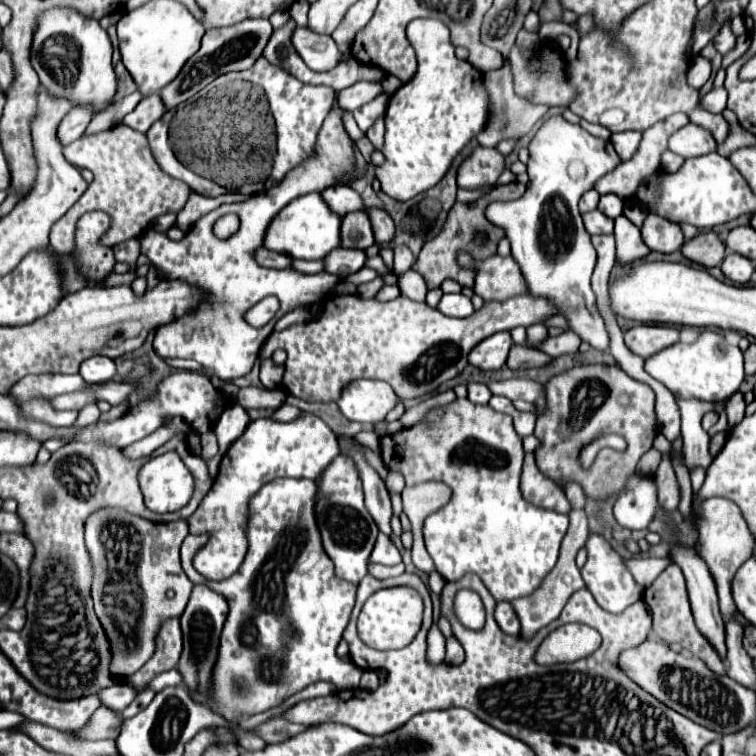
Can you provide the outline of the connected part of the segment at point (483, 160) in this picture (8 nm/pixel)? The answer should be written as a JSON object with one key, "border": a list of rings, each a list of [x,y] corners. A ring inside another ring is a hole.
{"border":[[[477,147],[469,159],[465,159],[457,173],[457,183],[461,189],[477,191],[483,187],[493,189],[505,167],[505,159],[495,149]]]}

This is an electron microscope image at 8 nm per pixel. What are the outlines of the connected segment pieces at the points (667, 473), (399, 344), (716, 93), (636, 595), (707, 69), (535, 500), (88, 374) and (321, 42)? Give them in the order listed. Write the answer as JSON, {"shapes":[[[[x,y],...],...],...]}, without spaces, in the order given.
{"shapes":[[[[663,455],[655,471],[655,477],[657,477],[657,491],[659,491],[661,505],[665,505],[665,509],[669,511],[675,511],[681,501],[681,491],[679,491],[679,483],[677,483],[677,477],[669,459],[671,459],[669,455]]],[[[331,293],[323,299],[323,313],[319,319],[305,325],[293,325],[283,331],[273,331],[263,343],[259,357],[269,359],[277,349],[283,349],[287,353],[283,387],[291,395],[305,401],[337,401],[339,391],[353,379],[381,379],[393,387],[401,401],[407,401],[433,393],[441,383],[457,377],[467,367],[467,355],[471,349],[493,333],[511,331],[515,327],[531,327],[535,323],[547,321],[553,315],[561,315],[559,307],[549,299],[537,297],[533,293],[517,295],[509,301],[489,301],[467,319],[447,317],[439,309],[431,309],[425,303],[417,305],[403,295],[383,303],[377,299],[363,299],[359,295]]],[[[724,86],[713,87],[707,95],[703,95],[701,99],[701,107],[711,111],[711,113],[723,113],[727,107],[727,91]]],[[[591,533],[587,537],[587,543],[585,543],[585,549],[587,549],[587,563],[583,565],[581,569],[581,575],[585,579],[585,585],[587,589],[593,593],[595,601],[609,613],[617,615],[617,613],[623,613],[629,605],[633,605],[635,601],[639,601],[643,597],[643,587],[633,579],[629,567],[625,565],[627,559],[623,559],[611,545],[609,541],[603,537],[603,535],[597,535],[597,533]]],[[[697,55],[693,59],[689,71],[687,71],[687,83],[691,87],[695,87],[695,89],[701,89],[705,85],[705,81],[709,79],[709,75],[711,75],[711,63],[707,59]]],[[[525,453],[523,475],[521,475],[521,493],[533,505],[541,505],[541,507],[553,509],[557,513],[571,511],[571,503],[565,497],[563,489],[551,477],[547,477],[539,471],[533,453]]],[[[89,357],[89,361],[81,365],[79,375],[89,383],[105,383],[117,375],[117,367],[115,361],[109,357]]],[[[305,27],[295,29],[293,45],[313,71],[329,71],[341,63],[341,51],[329,35],[317,35]]]]}

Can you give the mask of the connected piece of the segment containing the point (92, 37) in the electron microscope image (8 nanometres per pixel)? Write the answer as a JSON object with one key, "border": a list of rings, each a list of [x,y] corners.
{"border":[[[53,7],[37,15],[31,45],[31,65],[37,71],[41,85],[45,85],[49,93],[69,97],[75,105],[91,103],[95,111],[107,107],[117,89],[107,31],[97,19],[83,15],[75,7]]]}

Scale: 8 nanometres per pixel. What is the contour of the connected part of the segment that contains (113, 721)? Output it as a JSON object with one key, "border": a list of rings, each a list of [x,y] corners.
{"border":[[[101,705],[97,713],[93,713],[93,721],[89,721],[89,725],[81,729],[81,733],[73,733],[73,735],[83,739],[117,739],[121,723],[123,723],[121,713]]]}

